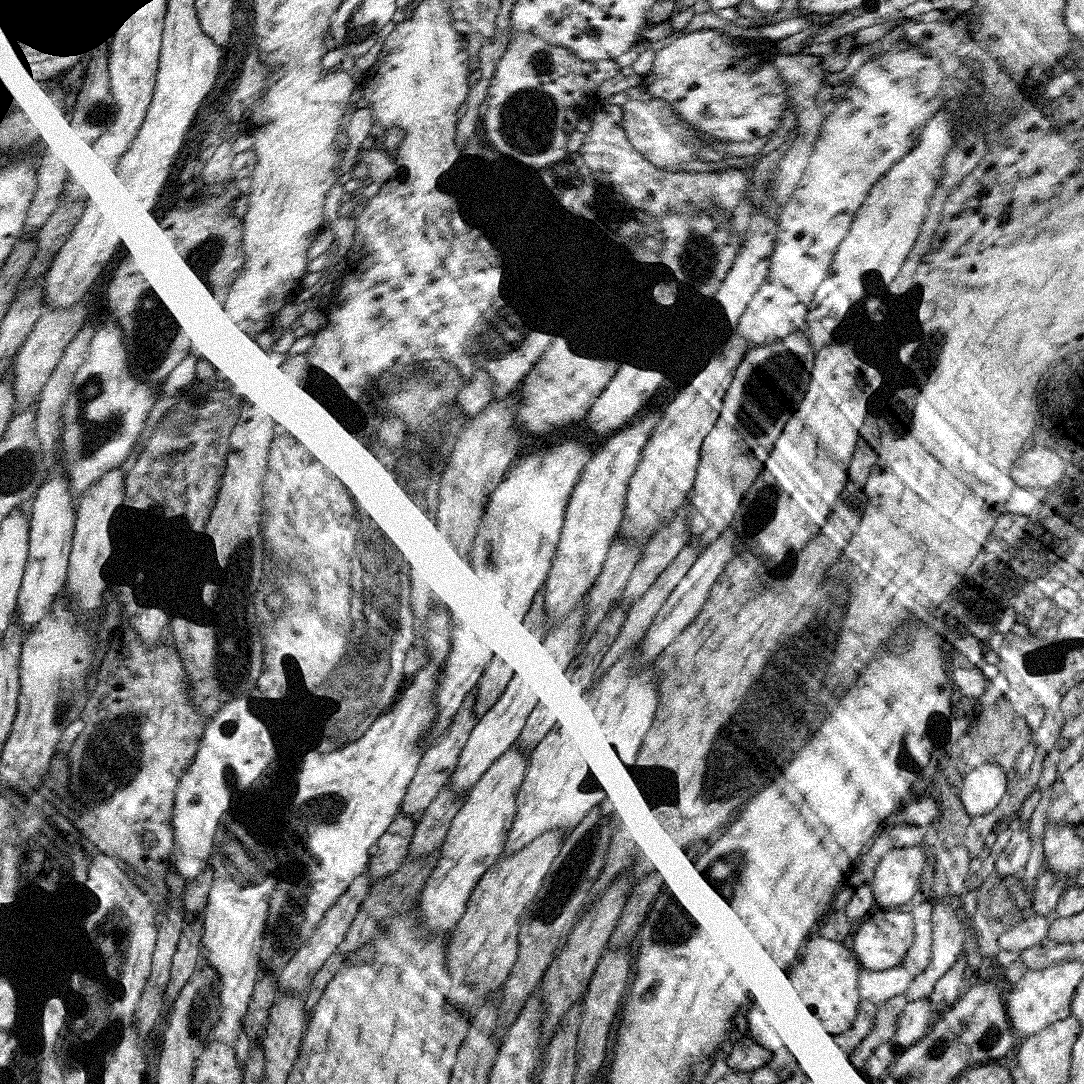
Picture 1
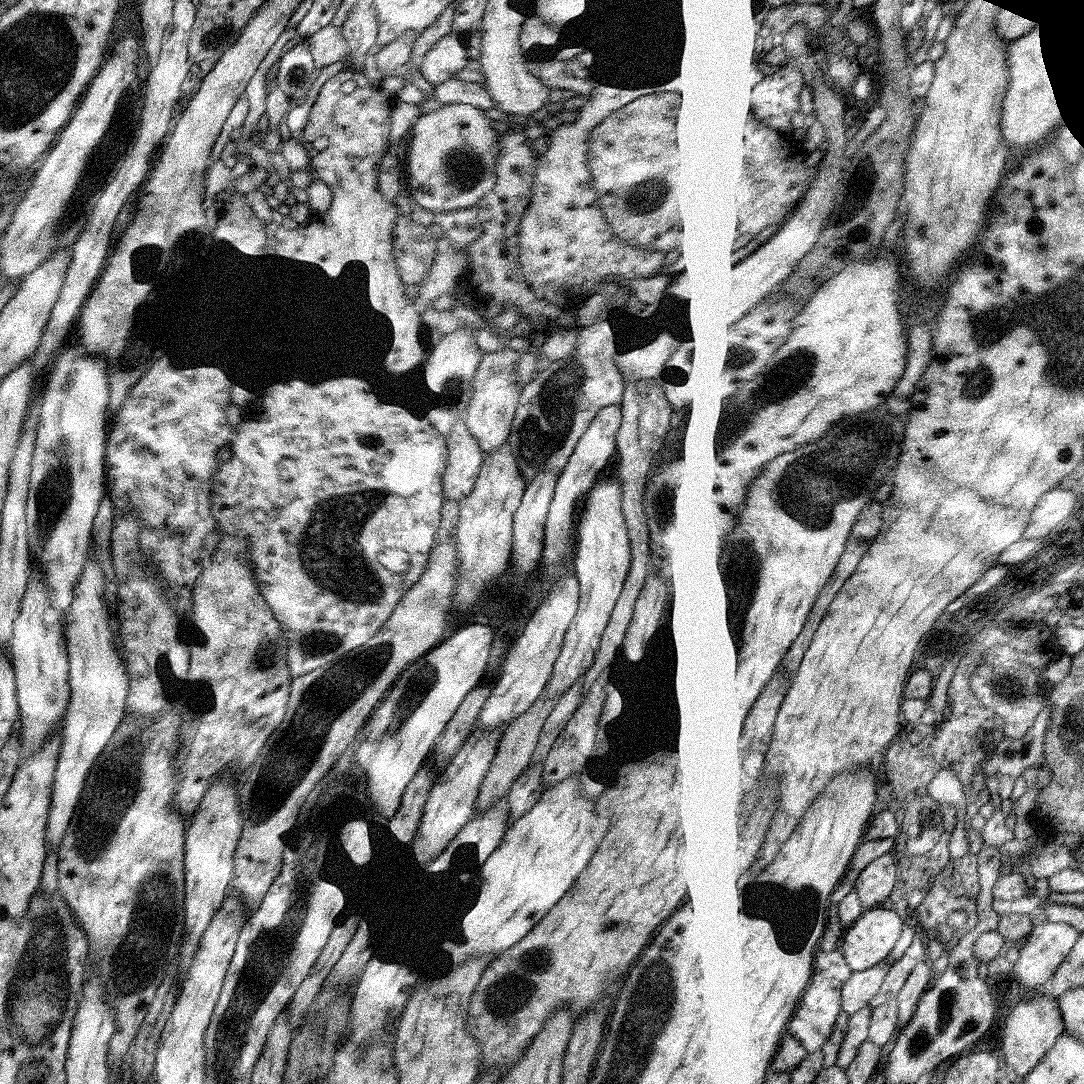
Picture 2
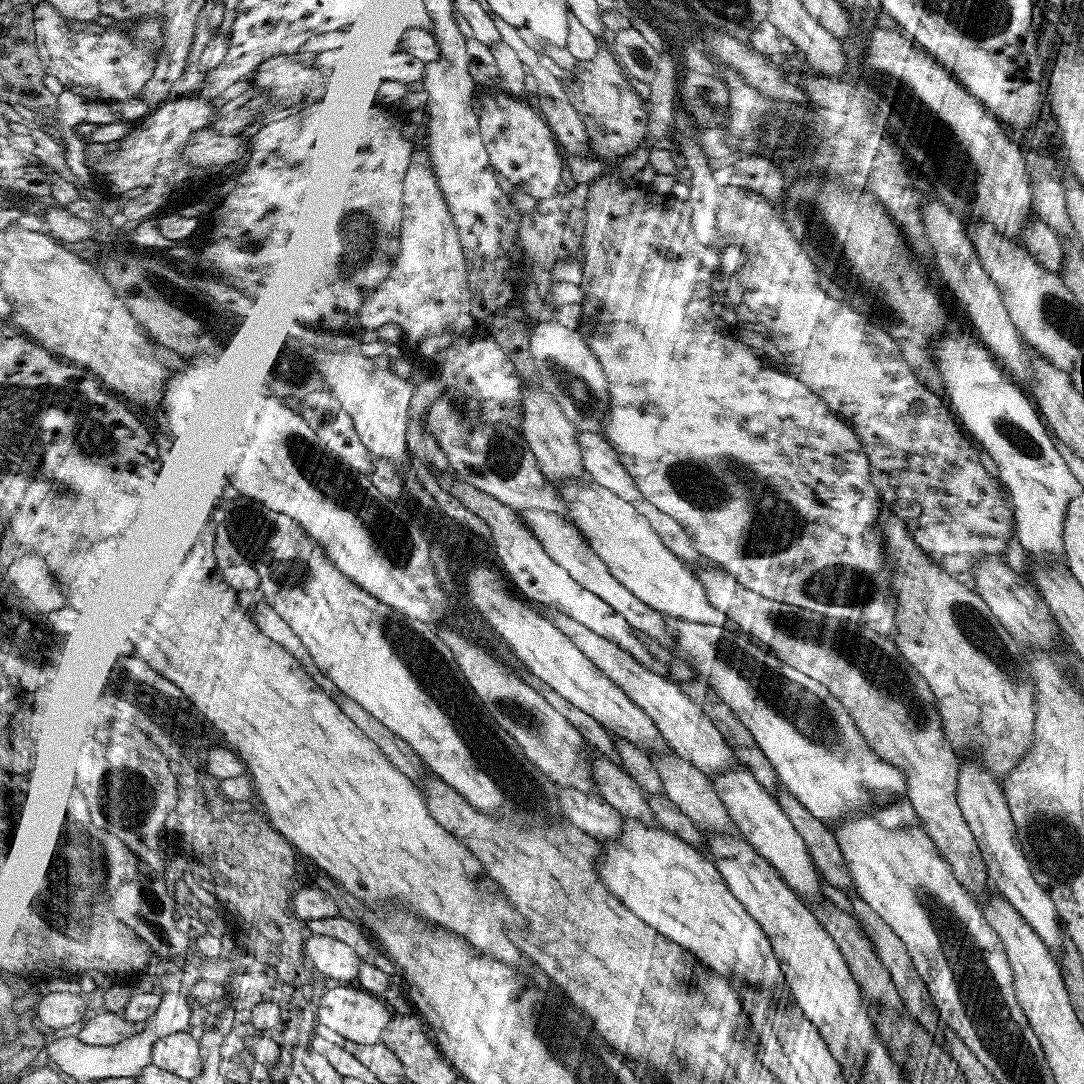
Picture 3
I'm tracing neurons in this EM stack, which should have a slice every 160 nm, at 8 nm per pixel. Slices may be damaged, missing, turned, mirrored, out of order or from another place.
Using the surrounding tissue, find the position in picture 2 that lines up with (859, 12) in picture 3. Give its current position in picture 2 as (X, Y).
(120, 77)

